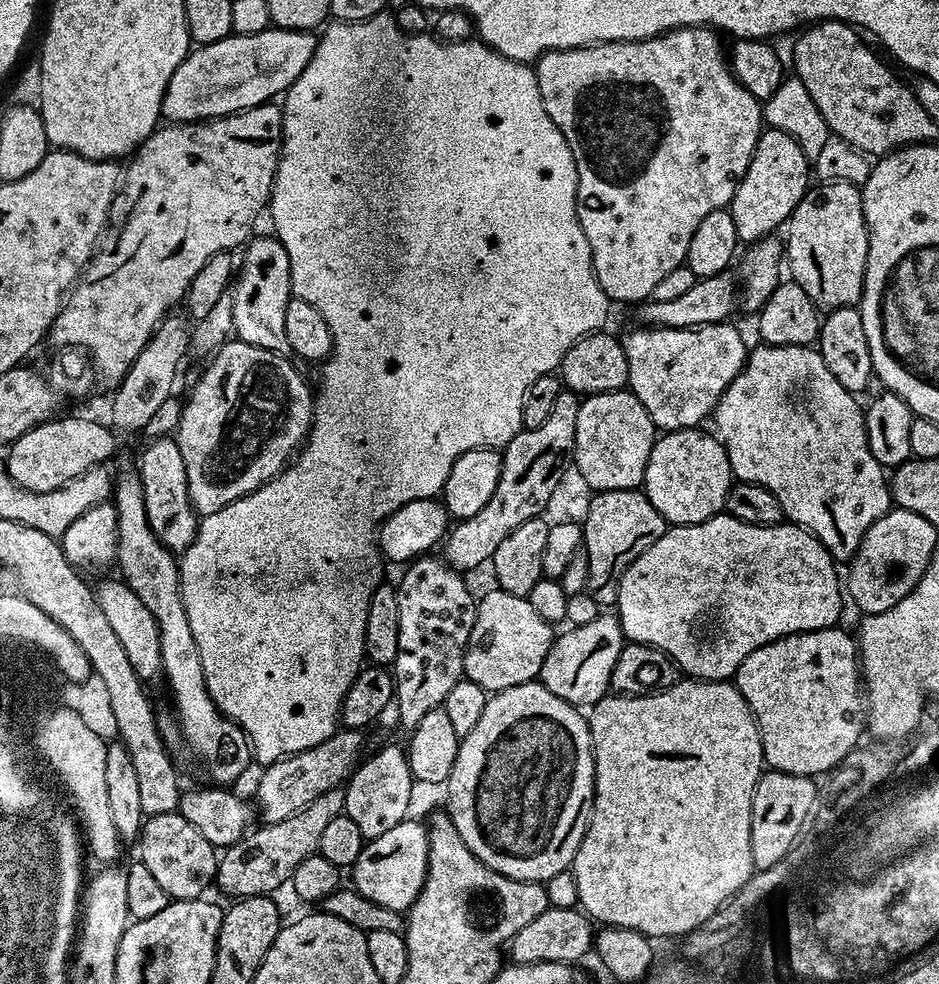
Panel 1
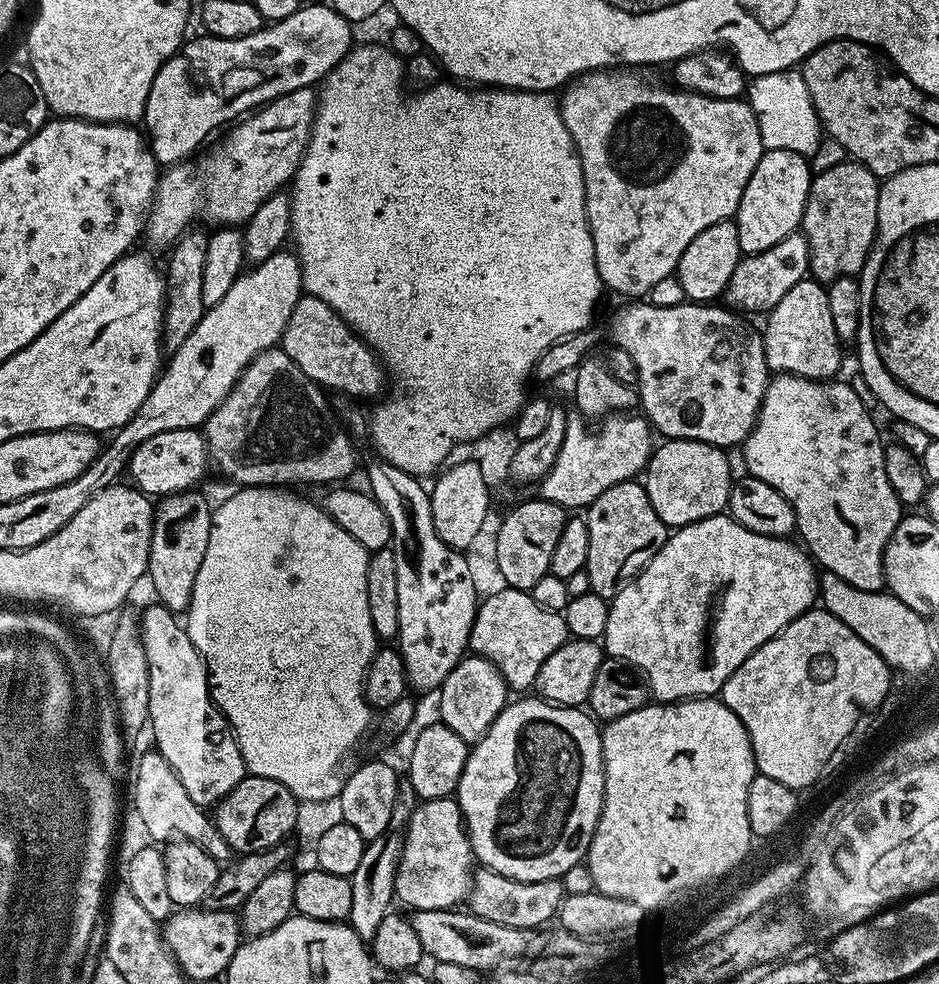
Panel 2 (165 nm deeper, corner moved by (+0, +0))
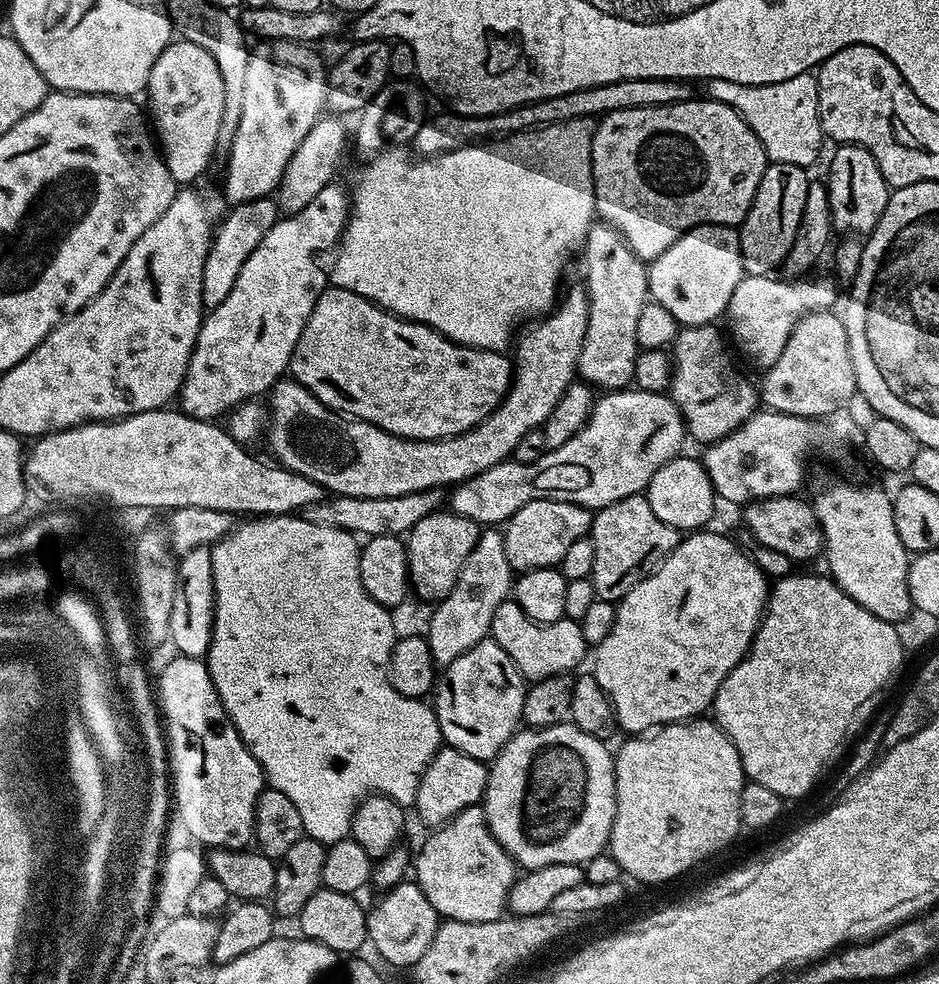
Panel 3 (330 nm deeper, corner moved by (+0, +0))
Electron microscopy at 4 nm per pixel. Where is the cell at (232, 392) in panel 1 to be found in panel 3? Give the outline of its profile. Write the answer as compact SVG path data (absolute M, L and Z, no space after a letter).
M583 287L572 288L559 297L558 303L547 316L539 317L515 337L514 375L504 401L478 426L466 430L457 436L448 436L445 440L407 440L390 434L365 420L353 420L332 408L327 408L308 388L296 380L282 378L267 393L266 436L271 459L281 468L302 474L318 482L329 493L338 496L357 496L358 498L394 498L402 494L425 492L431 488L451 489L469 480L471 476L490 470L490 466L501 464L511 457L518 442L527 432L540 428L550 418L554 406L564 397L564 391L577 379L578 358L582 342L586 338L588 321L588 293Z

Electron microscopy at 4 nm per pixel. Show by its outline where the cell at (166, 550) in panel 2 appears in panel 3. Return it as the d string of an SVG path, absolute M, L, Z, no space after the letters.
M194 548L183 553L176 565L176 589L170 611L170 644L182 656L204 658L212 642L212 613L214 611L214 582L212 581L212 549Z

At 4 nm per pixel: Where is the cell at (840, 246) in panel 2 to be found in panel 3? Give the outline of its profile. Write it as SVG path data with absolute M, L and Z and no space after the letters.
M842 144L835 149L828 168L826 187L832 207L832 227L840 234L871 234L888 205L890 189L874 162L874 154L857 144Z

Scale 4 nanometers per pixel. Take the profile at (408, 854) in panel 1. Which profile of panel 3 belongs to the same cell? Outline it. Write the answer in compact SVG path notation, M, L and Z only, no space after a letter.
M480 804L462 810L452 820L440 825L424 840L420 853L414 856L414 883L430 898L430 906L439 912L444 920L458 922L490 922L501 919L505 915L508 895L512 883L518 875L518 865L504 847L494 838L490 826L486 822L486 814Z

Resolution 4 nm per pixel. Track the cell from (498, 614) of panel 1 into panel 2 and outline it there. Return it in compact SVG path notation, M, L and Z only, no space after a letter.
M507 587L494 597L479 601L468 648L490 661L500 671L509 689L520 694L523 688L531 689L535 685L542 662L546 662L546 658L569 639L568 627L561 613L542 610L542 606L534 602L531 591Z

